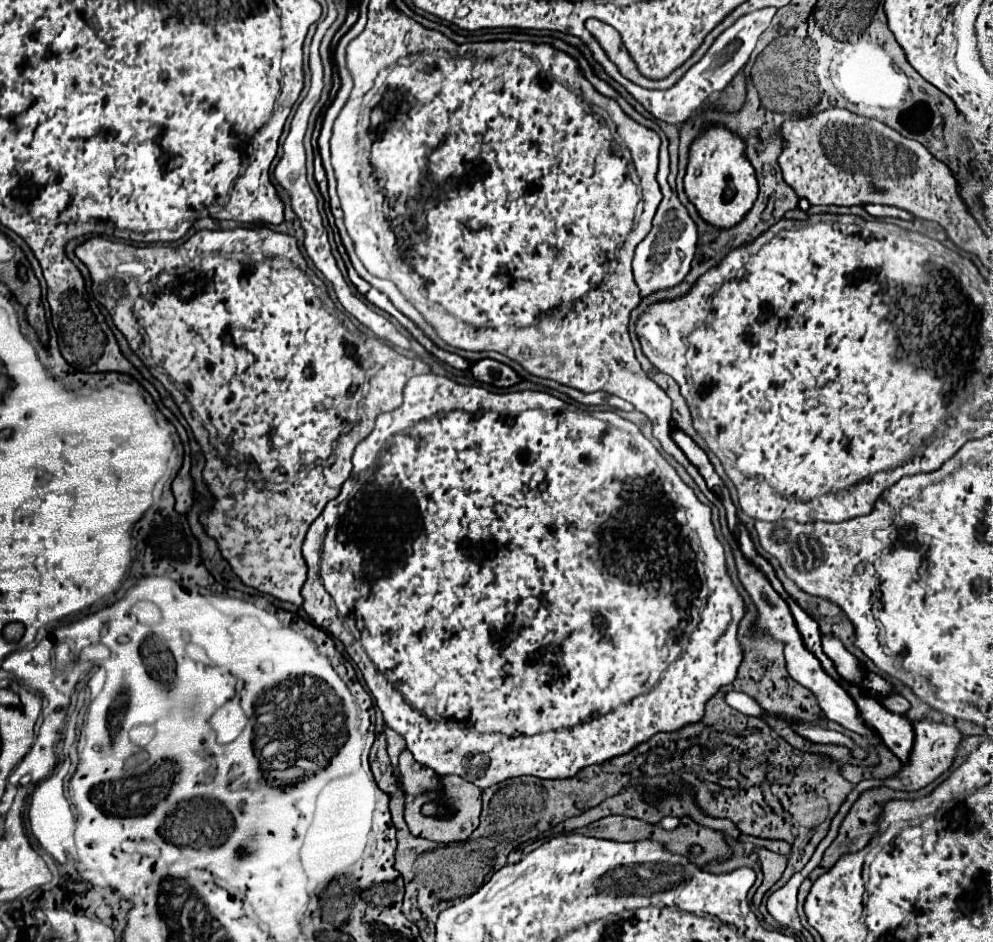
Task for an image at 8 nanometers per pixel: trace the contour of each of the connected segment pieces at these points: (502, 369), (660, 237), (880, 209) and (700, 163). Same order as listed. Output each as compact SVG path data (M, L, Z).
M483 359L483 361L473 363L471 373L477 381L493 385L493 387L503 387L503 389L513 387L515 383L521 381L521 377L511 367L507 367L499 361L493 361L493 359Z
M663 135L661 137L661 153L659 153L659 173L657 173L663 201L657 209L657 215L653 219L653 227L651 227L649 235L637 245L635 257L633 257L633 277L639 287L641 299L649 297L651 293L679 285L685 279L685 275L689 273L691 261L695 255L697 227L691 221L687 209L677 199L677 195L671 191L671 187L667 183L667 175L669 175L669 153L667 153L667 137Z
M865 205L865 209L873 217L897 217L897 219L903 219L903 215L905 215L905 211L901 211L897 207L885 207L885 205Z
M709 127L693 143L685 175L685 193L697 207L701 219L719 229L729 229L749 213L757 199L757 179L751 163L745 159L745 143L725 127Z

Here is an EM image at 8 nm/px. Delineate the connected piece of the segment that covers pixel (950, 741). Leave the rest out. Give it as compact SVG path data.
M915 721L913 723L915 729L915 745L911 751L911 761L907 765L903 765L903 769L885 781L879 781L879 785L895 789L895 791L917 791L927 787L929 783L933 783L937 777L941 777L955 761L959 743L963 741L961 731L955 725L941 725L941 723L933 723L933 721Z

